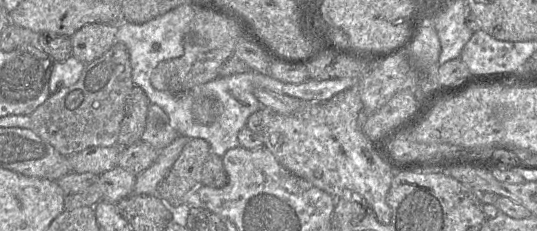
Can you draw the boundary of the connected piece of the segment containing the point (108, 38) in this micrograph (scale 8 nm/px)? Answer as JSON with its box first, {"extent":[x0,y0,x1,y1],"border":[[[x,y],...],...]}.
{"extent":[71,23,118,63],"border":[[[89,23],[71,36],[72,55],[90,63],[102,56],[116,41],[118,23]]]}

